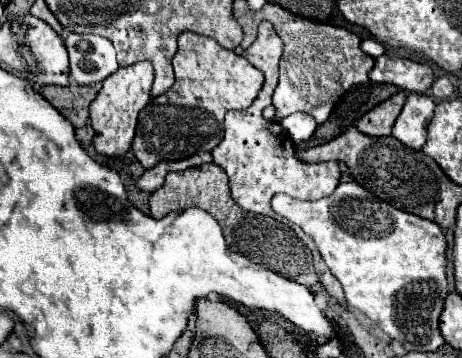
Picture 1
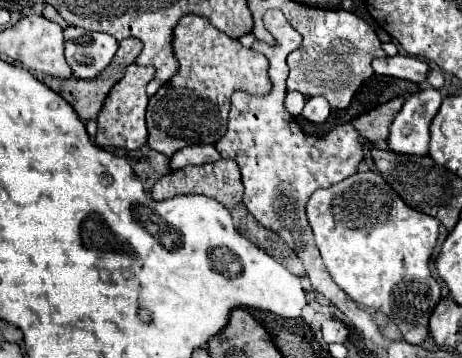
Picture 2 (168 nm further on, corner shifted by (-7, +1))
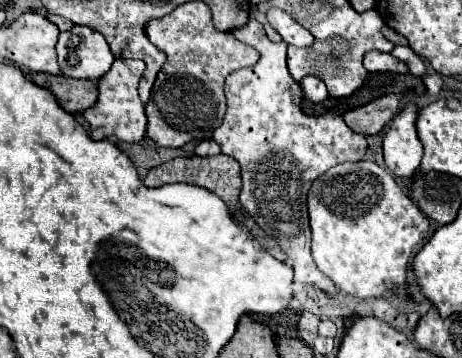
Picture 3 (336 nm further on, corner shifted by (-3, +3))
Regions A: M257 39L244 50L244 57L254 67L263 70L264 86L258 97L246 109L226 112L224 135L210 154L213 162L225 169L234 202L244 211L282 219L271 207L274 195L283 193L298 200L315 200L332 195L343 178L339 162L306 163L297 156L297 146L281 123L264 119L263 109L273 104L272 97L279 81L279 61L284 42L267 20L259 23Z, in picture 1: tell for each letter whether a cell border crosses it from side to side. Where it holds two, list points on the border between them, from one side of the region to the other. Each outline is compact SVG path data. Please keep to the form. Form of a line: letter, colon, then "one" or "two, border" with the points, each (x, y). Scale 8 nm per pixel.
A: one

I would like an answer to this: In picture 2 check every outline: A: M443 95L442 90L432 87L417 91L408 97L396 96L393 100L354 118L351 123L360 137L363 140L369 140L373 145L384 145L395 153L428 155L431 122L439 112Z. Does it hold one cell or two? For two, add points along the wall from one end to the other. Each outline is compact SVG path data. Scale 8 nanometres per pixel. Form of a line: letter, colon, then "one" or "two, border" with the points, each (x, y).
A: two, border (406, 97), (390, 123), (388, 137), (384, 144)

